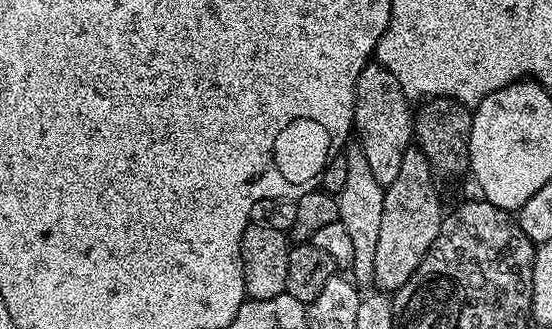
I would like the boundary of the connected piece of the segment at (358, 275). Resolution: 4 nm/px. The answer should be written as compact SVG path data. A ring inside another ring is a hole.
M348 145L345 157L349 164L349 172L345 179L345 188L341 188L341 192L337 196L339 221L345 224L350 238L353 239L353 264L349 268L350 277L360 287L367 288L375 281L373 263L377 256L377 239L381 233L381 212L383 211L383 191L385 188L373 176L372 170L369 169L369 160L365 160L363 150L359 145Z

